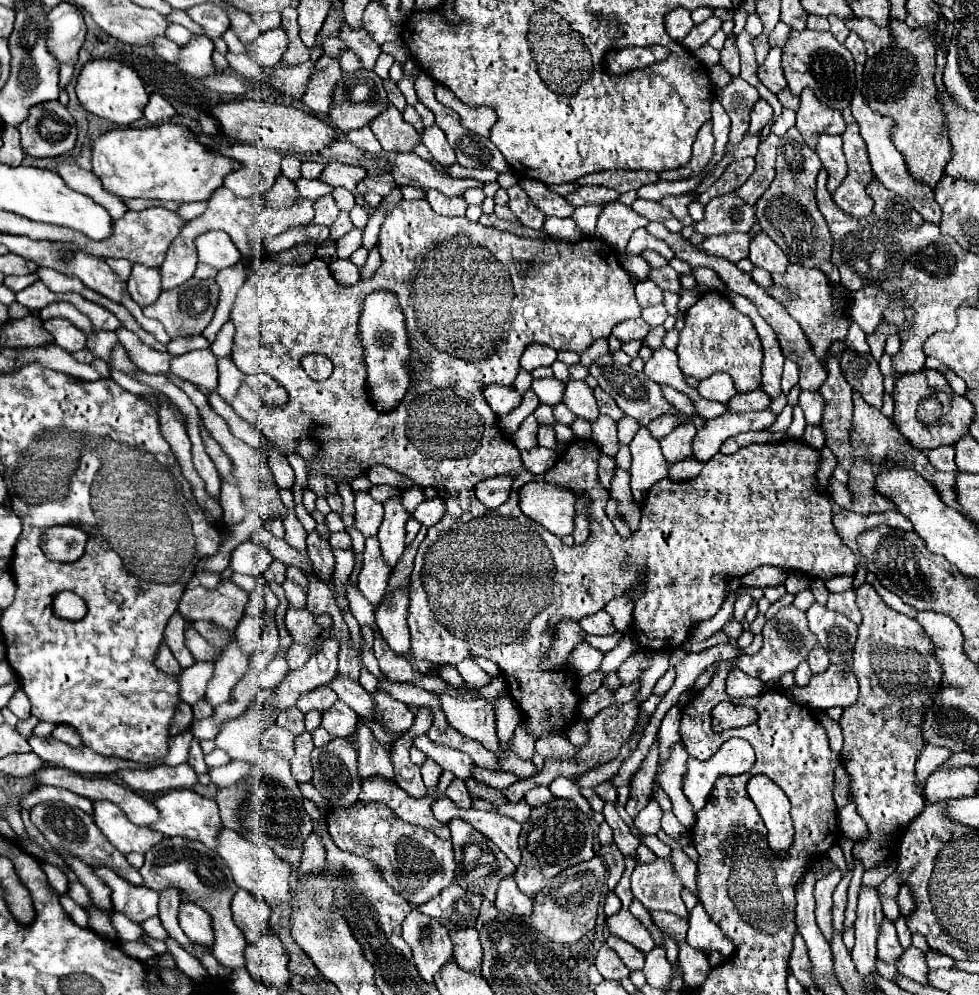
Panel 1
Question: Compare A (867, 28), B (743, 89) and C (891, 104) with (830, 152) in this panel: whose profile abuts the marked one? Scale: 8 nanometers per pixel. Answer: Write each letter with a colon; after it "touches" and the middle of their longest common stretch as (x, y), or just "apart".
A: apart
B: apart
C: apart

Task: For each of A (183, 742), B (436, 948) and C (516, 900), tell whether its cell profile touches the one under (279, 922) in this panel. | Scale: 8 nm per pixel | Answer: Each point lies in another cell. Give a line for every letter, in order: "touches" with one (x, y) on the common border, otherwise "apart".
A: apart
B: apart
C: apart

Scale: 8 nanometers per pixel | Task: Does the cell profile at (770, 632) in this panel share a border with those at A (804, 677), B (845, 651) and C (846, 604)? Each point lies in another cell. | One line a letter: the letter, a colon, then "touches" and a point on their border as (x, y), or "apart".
A: touches (799, 664)
B: touches (809, 628)
C: apart

